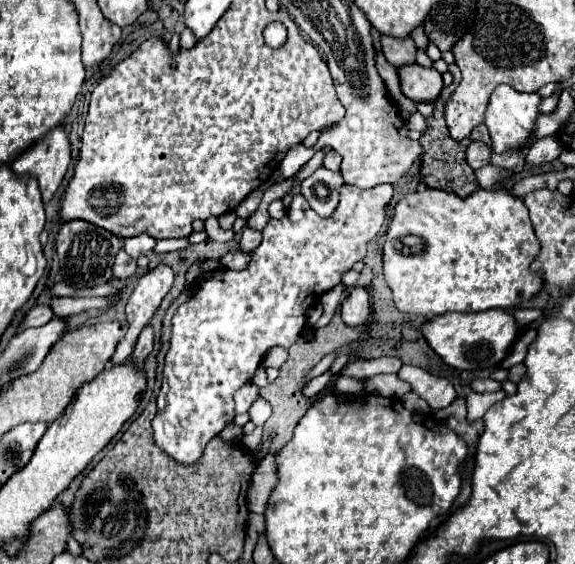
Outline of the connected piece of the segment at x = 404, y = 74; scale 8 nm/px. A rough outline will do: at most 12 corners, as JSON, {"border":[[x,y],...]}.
{"border":[[422,65],[398,69],[402,93],[434,103],[444,89],[442,73]]}

